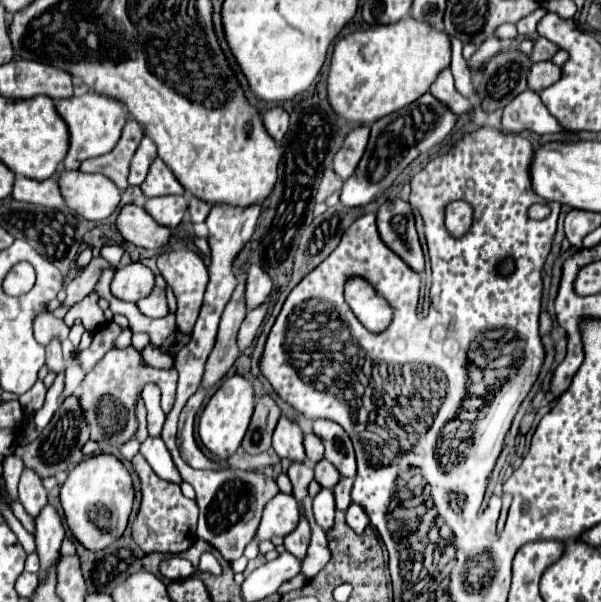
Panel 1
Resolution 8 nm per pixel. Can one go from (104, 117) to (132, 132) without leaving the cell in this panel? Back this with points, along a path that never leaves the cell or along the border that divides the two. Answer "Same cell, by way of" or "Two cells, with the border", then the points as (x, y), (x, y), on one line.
Two cells, with the border (79, 170), (83, 161), (110, 153), (111, 149), (115, 148), (115, 145), (117, 145), (121, 138), (128, 114)

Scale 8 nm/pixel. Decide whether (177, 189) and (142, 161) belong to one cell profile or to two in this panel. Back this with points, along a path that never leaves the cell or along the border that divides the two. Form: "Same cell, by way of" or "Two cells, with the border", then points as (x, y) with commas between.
Two cells, with the border (140, 186), (143, 184), (143, 181), (145, 181), (145, 179), (147, 178), (151, 165), (155, 162), (155, 159), (158, 158)

